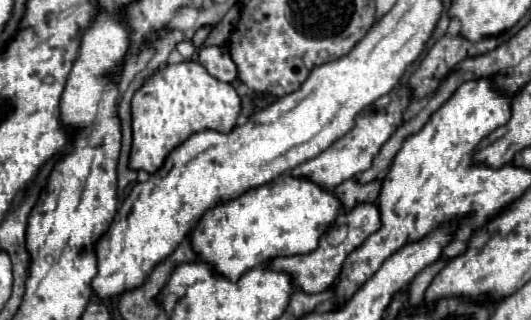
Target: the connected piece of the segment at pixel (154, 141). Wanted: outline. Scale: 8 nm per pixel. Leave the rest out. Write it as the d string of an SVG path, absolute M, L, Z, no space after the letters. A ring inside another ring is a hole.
M186 60L172 66L168 64L162 70L156 70L132 98L134 138L128 166L132 166L132 170L146 170L148 174L154 174L162 166L164 158L194 132L230 132L236 124L240 108L242 100L236 90L230 84L210 76L196 60Z

